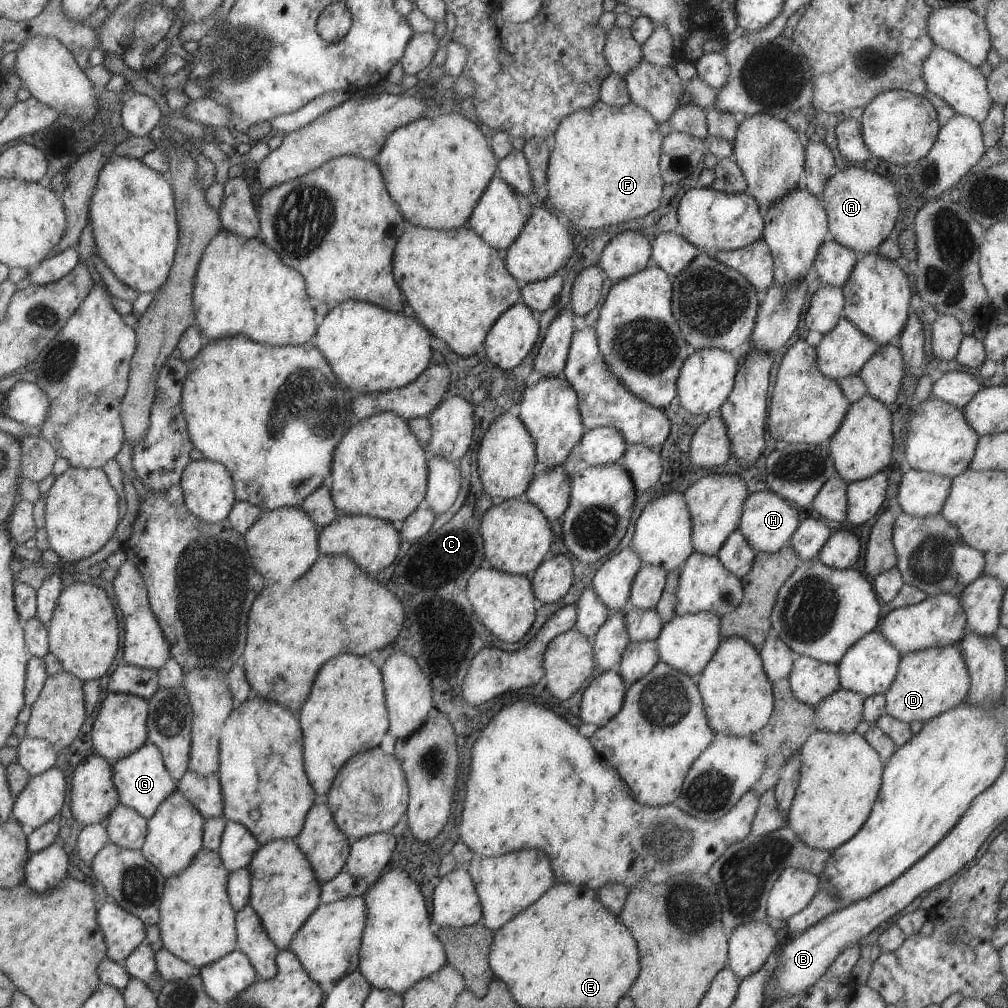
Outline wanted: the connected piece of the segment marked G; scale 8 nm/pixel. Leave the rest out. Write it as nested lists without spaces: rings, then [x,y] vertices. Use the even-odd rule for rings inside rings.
[[[145,743],[139,750],[127,754],[125,758],[119,758],[111,766],[113,776],[113,786],[117,790],[119,803],[131,810],[135,810],[143,819],[149,820],[159,804],[177,790],[176,781],[169,776],[169,772],[165,770],[161,754],[155,746],[150,743]]]

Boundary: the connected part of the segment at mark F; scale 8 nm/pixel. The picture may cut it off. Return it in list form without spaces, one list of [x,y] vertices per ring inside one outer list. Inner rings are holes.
[[[603,102],[591,108],[575,110],[565,116],[555,130],[553,150],[546,170],[547,199],[545,205],[562,218],[567,226],[579,229],[600,229],[621,224],[629,218],[643,218],[661,202],[664,186],[659,172],[659,150],[662,136],[657,122],[649,112],[629,103],[621,108],[606,106]]]

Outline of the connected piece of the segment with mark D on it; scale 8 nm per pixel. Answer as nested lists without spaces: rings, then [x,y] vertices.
[[[957,646],[935,647],[900,656],[897,675],[884,693],[885,712],[903,723],[923,723],[959,706],[970,686],[967,668]]]

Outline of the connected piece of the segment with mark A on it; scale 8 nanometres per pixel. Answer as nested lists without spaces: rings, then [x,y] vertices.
[[[847,166],[825,182],[820,203],[825,210],[830,236],[837,244],[853,250],[857,258],[876,252],[879,244],[888,238],[899,214],[900,198],[887,176],[863,168]]]

